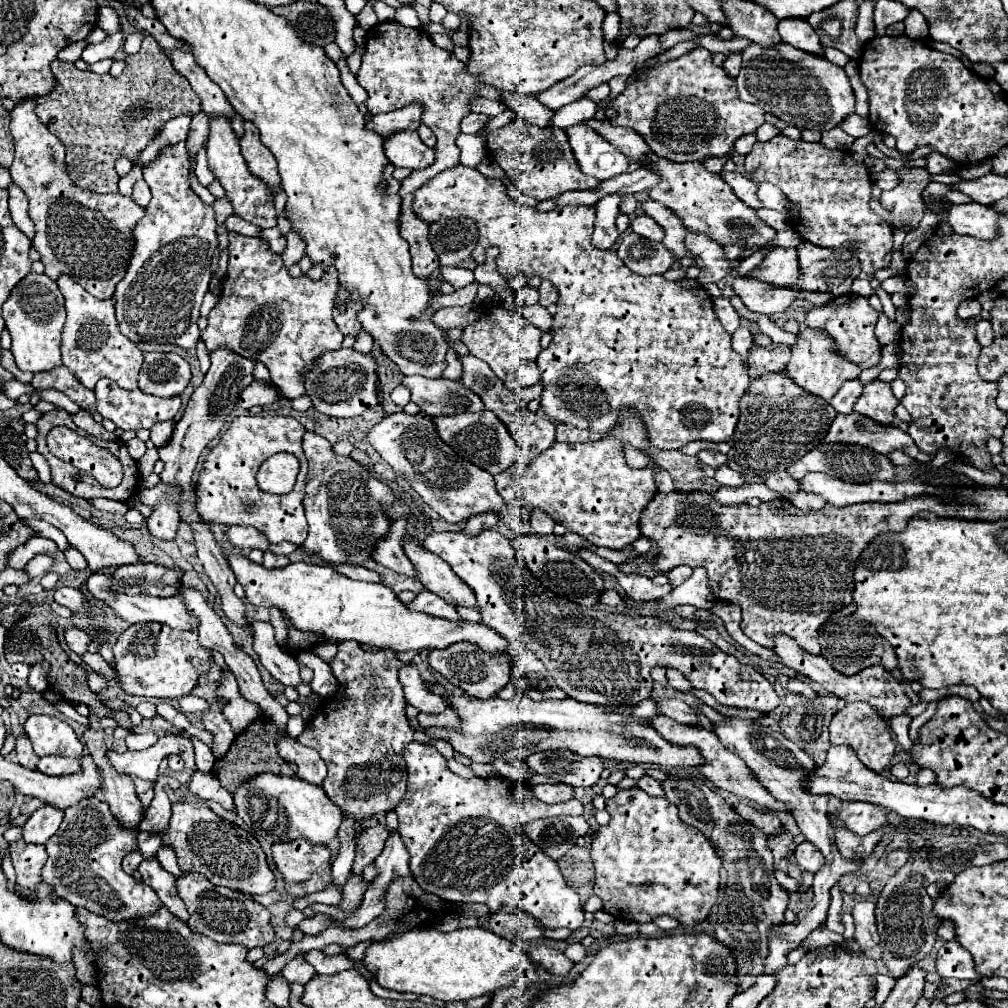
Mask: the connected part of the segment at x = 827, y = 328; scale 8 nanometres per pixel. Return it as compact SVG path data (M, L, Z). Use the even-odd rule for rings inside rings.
M844 294L830 300L822 308L812 308L806 314L806 326L826 332L834 340L834 352L842 354L848 362L860 368L872 368L880 362L880 344L876 342L874 326L878 322L878 312L870 306L866 296L858 294Z

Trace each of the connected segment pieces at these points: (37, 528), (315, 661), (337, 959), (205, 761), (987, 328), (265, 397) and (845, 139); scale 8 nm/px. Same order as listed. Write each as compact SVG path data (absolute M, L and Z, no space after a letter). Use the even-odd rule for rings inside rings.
M24 518L22 524L28 526L28 528L32 528L34 536L42 536L42 538L54 540L54 542L58 544L58 548L62 551L68 546L68 540L64 538L64 534L62 534L58 528L54 528L52 524L48 524L48 522L42 522L42 520L38 520L38 518L28 518L28 520Z
M300 652L300 654L298 654L298 662L314 670L314 678L312 678L310 686L312 686L312 690L314 690L318 696L330 698L330 696L336 694L338 682L336 682L336 678L334 678L330 666L328 666L322 658L318 658L318 656L312 654L312 652Z
M310 950L302 956L308 964L312 964L316 968L318 974L336 974L340 970L346 970L346 968L354 968L354 962L344 956L344 954L338 954L338 956L326 956L322 950Z
M180 731L183 736L189 737L192 740L195 753L195 763L199 771L209 772L212 770L214 762L216 761L212 756L211 749L203 743L200 739L185 732Z
M980 320L980 322L976 324L976 338L978 338L980 346L988 346L988 344L992 342L994 334L992 334L992 326L990 326L988 320Z
M252 382L246 390L240 392L238 396L238 406L240 408L252 408L252 406L266 406L276 402L276 390L272 386L266 386L262 382Z
M832 128L832 130L822 132L820 142L830 150L848 150L852 146L854 138L850 134L846 134L842 128Z

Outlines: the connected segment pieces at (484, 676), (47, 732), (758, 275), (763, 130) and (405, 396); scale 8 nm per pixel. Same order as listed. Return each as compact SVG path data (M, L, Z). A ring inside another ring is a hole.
M458 642L442 650L432 650L428 660L430 660L430 666L436 672L440 672L448 682L462 688L468 696L474 696L474 698L492 698L498 694L498 690L502 690L504 682L510 680L510 666L512 666L510 654L494 656L484 652L480 646L468 644L468 642Z
M30 716L24 724L24 732L32 742L32 748L38 756L58 754L80 758L82 756L82 742L78 740L72 726L66 722L52 718L52 716Z
M774 246L768 250L764 260L746 276L760 280L760 282L768 282L768 284L778 284L778 286L792 284L800 276L798 274L798 254L794 248Z
M764 122L764 124L756 130L756 136L758 136L758 140L760 140L760 142L766 142L766 140L772 140L774 136L778 136L780 132L782 132L780 128L776 128L776 126L772 126L772 124Z
M398 386L392 390L392 400L398 404L398 406L406 406L410 402L410 390L406 386Z

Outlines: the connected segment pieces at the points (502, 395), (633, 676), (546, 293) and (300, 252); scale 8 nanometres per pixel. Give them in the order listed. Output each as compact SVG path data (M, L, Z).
M472 354L458 356L458 360L462 362L462 378L460 378L460 382L466 388L474 390L482 398L484 408L492 410L500 418L500 422L508 428L508 432L512 434L512 438L520 444L520 458L518 458L516 464L528 466L532 458L536 458L538 454L542 454L544 450L548 450L556 442L556 426L550 420L540 418L538 414L534 414L534 412L528 410L528 402L532 398L538 398L542 394L543 384L541 380L538 384L530 386L530 388L520 390L518 394L510 394L508 390L504 390L504 384L496 378L496 374L492 374L492 368L484 360L480 360L480 358L472 356Z
M486 530L480 536L432 532L422 546L446 560L472 588L482 624L510 640L514 650L532 650L568 698L596 706L636 706L640 700L650 698L650 670L664 666L680 670L692 686L708 690L722 706L754 708L760 712L772 712L778 706L776 690L756 668L742 666L696 630L676 630L660 618L576 606L548 594L544 588L540 590L540 582L516 562L512 544L498 530Z
M542 280L542 286L540 286L540 304L542 306L550 306L550 304L556 304L556 300L558 300L558 290L552 286L552 282Z
M290 230L288 232L288 246L286 246L286 250L284 250L284 254L282 254L282 260L284 260L284 266L292 266L292 264L296 264L302 256L304 256L304 252L306 252L306 242L304 242L304 238L298 234L298 232L294 232L294 230Z

